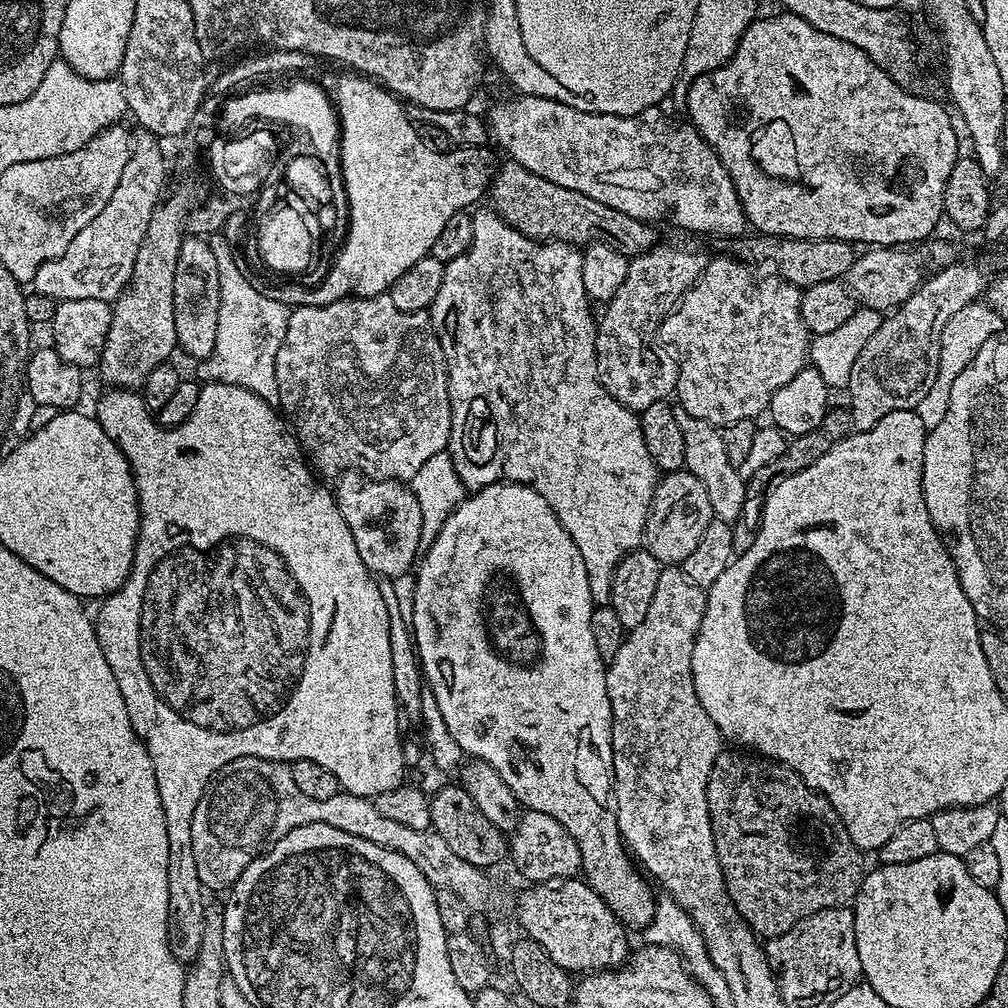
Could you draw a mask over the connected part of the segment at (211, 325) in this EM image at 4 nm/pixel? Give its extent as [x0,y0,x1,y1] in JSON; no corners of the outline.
[174,235,219,362]

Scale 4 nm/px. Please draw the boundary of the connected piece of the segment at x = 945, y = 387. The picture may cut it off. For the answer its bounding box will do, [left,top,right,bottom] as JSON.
[914,302,1006,429]

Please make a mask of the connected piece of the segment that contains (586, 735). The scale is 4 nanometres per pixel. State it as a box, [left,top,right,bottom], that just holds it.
[410,484,658,930]

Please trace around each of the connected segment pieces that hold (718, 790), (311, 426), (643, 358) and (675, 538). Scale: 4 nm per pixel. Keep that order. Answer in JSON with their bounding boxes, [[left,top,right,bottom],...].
[[706,750,866,938],[276,295,452,482],[596,246,706,413],[643,470,713,566]]

